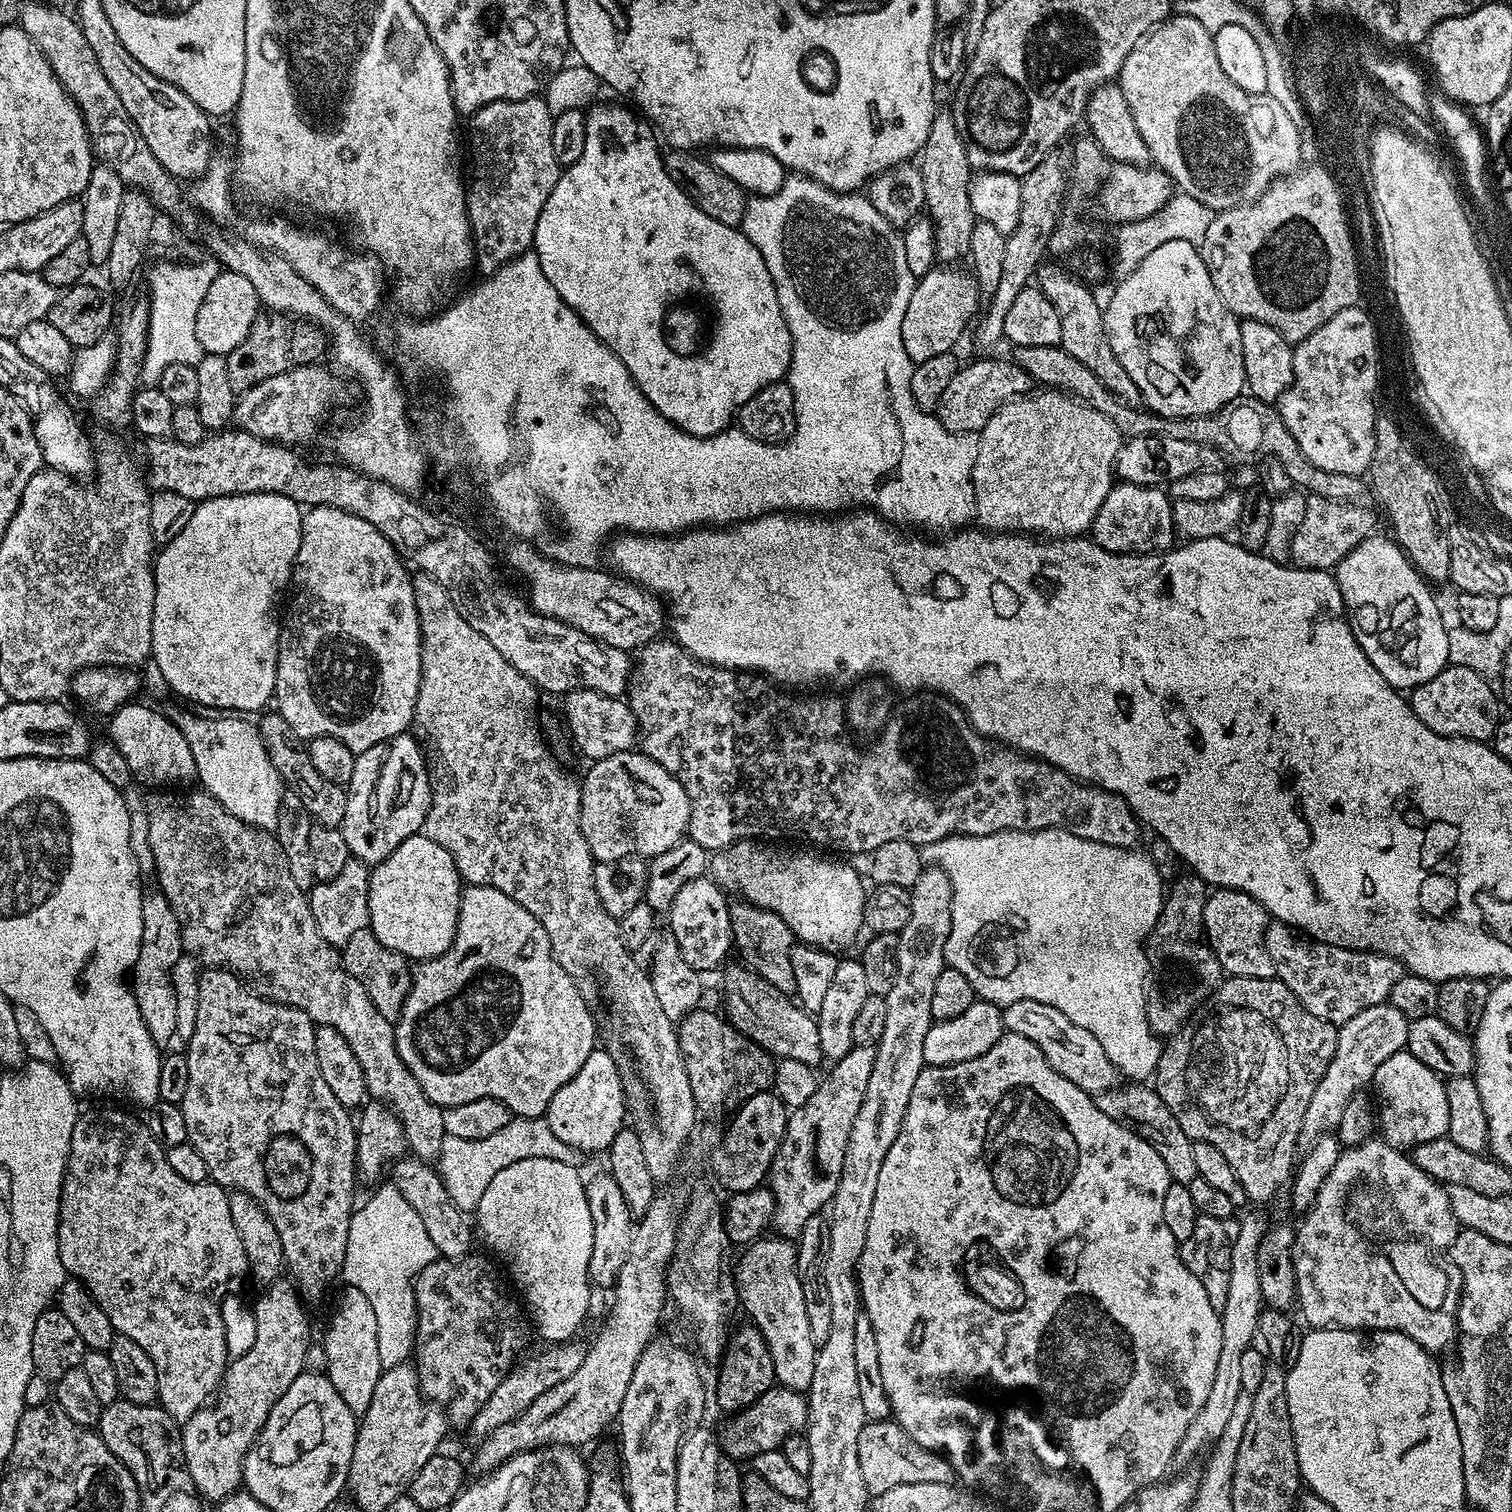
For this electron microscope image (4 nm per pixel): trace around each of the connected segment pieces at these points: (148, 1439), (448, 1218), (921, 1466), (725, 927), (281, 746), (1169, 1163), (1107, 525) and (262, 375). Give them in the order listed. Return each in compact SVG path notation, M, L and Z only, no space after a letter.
M123 1398L113 1401L112 1404L105 1404L100 1409L100 1422L98 1434L102 1442L112 1451L121 1462L130 1470L130 1474L136 1479L136 1485L141 1490L150 1487L156 1488L160 1480L152 1476L148 1480L148 1468L157 1464L160 1468L168 1468L178 1460L178 1441L181 1429L177 1421L173 1420L165 1408L151 1404L138 1405Z
M404 1156L396 1161L393 1167L393 1174L391 1177L392 1183L397 1191L399 1191L406 1202L416 1210L418 1216L420 1216L422 1223L434 1244L437 1253L443 1259L458 1260L465 1259L470 1253L470 1246L472 1244L472 1236L474 1240L474 1232L471 1225L467 1224L465 1218L462 1216L461 1207L457 1204L457 1201L453 1199L446 1186L444 1180L441 1179L439 1171L430 1165L427 1161L422 1161L413 1156Z
M891 1418L865 1423L862 1434L858 1434L858 1466L862 1470L862 1482L866 1482L866 1490L872 1498L894 1490L894 1486L950 1484L957 1479L947 1456L918 1446L918 1442Z
M708 874L694 878L694 882L686 882L686 886L682 886L674 897L666 914L667 931L682 949L682 958L686 958L686 963L696 972L707 974L711 968L719 969L725 963L723 960L727 958L728 951L733 951L729 903L724 889Z
M268 710L260 718L261 720L258 720L260 737L270 754L270 762L274 762L274 766L281 770L292 768L291 787L300 795L304 809L311 814L315 823L340 828L346 818L346 802L348 801L345 785L326 782L326 778L322 778L318 770L314 770L314 766L308 761L307 747L293 736L290 722L286 722L286 718L282 718L279 712Z
M1128 1082L1125 1085L1125 1088L1117 1086L1105 1092L1095 1093L1094 1099L1098 1110L1102 1110L1102 1114L1110 1114L1110 1118L1114 1118L1119 1124L1139 1126L1143 1129L1144 1139L1151 1140L1156 1145L1158 1154L1162 1154L1162 1162L1166 1162L1166 1170L1172 1175L1173 1181L1178 1184L1189 1184L1197 1176L1198 1170L1192 1153L1193 1140L1182 1130L1182 1126L1178 1126L1178 1118L1170 1114L1166 1102L1162 1102L1155 1087L1144 1082Z
M1113 483L1106 502L1098 506L1098 514L1090 529L1098 546L1121 554L1155 554L1173 547L1178 533L1172 517L1172 500L1163 487L1150 484Z
M261 311L260 315L254 318L254 326L250 326L250 334L242 338L239 346L234 346L234 350L228 353L228 365L230 366L230 386L234 386L237 394L250 390L258 382L266 378L274 378L274 374L289 372L295 368L300 368L304 364L315 364L321 358L320 355L327 353L330 348L330 340L323 328L309 322L304 318L297 318L282 312Z

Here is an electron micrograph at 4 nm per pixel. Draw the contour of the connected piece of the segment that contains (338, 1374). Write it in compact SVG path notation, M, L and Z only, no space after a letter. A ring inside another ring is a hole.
M349 1286L344 1290L322 1337L328 1363L326 1375L334 1390L342 1394L342 1402L346 1402L352 1412L362 1414L374 1398L374 1386L378 1386L382 1371L378 1354L378 1321L369 1299L361 1290Z

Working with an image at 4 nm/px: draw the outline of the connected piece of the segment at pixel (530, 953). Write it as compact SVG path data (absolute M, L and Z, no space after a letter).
M477 884L465 887L460 893L460 913L456 919L456 933L450 950L432 960L423 961L417 968L420 969L415 969L412 989L394 1021L396 1045L405 1066L414 1074L414 1078L418 1078L418 1086L422 1086L426 1098L439 1108L462 1106L462 1102L478 1102L478 1098L494 1098L505 1104L513 1116L543 1117L550 1106L550 1098L554 1098L554 1094L558 1094L558 1090L562 1090L562 1086L566 1086L566 1082L570 1082L570 1078L574 1078L574 1074L582 1070L582 1062L586 1062L586 1058L590 1058L590 1054L598 1047L596 1020L580 993L583 992L581 985L572 980L570 974L562 970L562 966L558 966L552 953L550 938L546 938L546 930L542 930L542 922L538 922L538 918L534 918L530 910L518 906L514 898L506 898L502 890Z

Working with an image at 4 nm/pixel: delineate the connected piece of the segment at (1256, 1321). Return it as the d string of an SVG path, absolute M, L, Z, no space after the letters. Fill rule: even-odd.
M1248 1216L1240 1220L1238 1242L1234 1242L1234 1250L1230 1254L1230 1290L1226 1294L1226 1306L1220 1312L1222 1351L1218 1353L1218 1366L1214 1369L1214 1383L1210 1385L1210 1394L1206 1402L1202 1402L1202 1410L1198 1410L1194 1422L1190 1422L1180 1443L1178 1452L1181 1457L1192 1456L1204 1447L1207 1449L1215 1445L1225 1435L1224 1427L1231 1422L1232 1415L1240 1404L1240 1396L1244 1392L1242 1354L1246 1354L1246 1350L1253 1347L1260 1331L1260 1313L1266 1308L1266 1301L1262 1298L1262 1286L1258 1286L1258 1252L1268 1229L1269 1225L1264 1224L1260 1216Z

